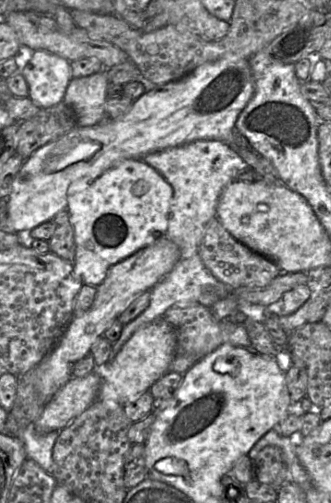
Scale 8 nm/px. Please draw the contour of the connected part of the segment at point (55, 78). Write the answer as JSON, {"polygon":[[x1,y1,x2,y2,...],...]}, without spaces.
{"polygon":[[34,50,23,59,21,73,28,84,28,97,41,109,63,102,73,78,69,60,43,50]]}

